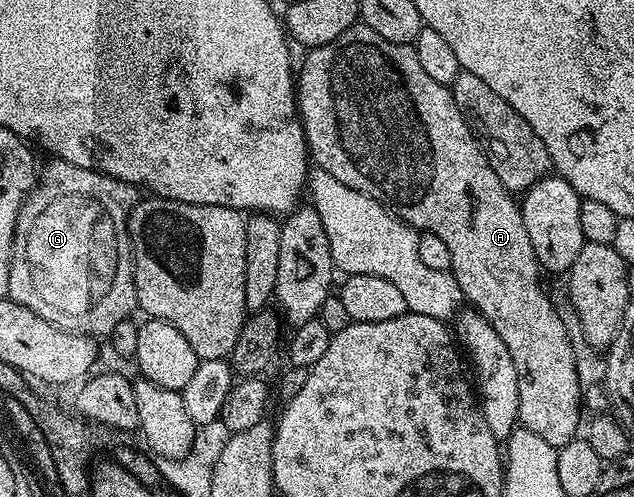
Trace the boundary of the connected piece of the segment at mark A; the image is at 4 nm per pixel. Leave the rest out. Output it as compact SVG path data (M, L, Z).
M362 24L349 27L344 34L337 36L337 40L329 44L310 47L304 54L307 55L303 58L303 67L300 70L298 67L297 70L297 113L303 124L303 135L307 138L307 149L314 165L318 169L329 172L329 176L337 176L341 184L370 198L378 198L396 218L406 222L408 226L418 228L420 231L428 230L441 236L441 240L445 240L449 252L453 252L450 273L454 274L464 299L487 318L489 324L493 324L497 336L501 336L501 340L505 340L505 348L509 348L509 356L519 373L519 422L522 429L541 436L541 440L556 448L572 441L580 433L581 386L579 390L579 366L575 363L575 350L571 347L567 326L563 323L562 316L555 311L550 296L543 291L543 286L539 283L541 267L535 258L533 244L529 244L529 232L525 232L525 220L520 203L504 188L501 180L497 180L497 172L489 168L489 160L483 155L479 141L472 134L469 124L463 118L463 113L457 108L450 89L437 84L437 80L432 80L426 74L425 68L421 68L421 60L417 60L414 45L393 44L382 36L377 36L373 28Z

